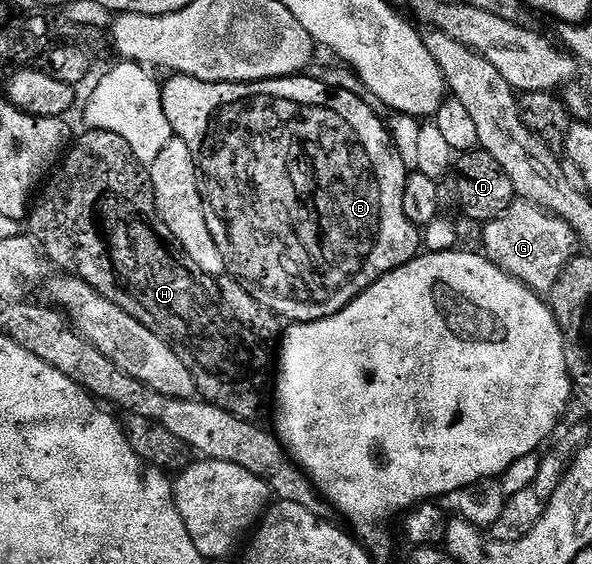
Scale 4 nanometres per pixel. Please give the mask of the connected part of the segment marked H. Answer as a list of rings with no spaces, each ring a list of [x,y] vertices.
[[[93,128],[84,131],[84,133],[79,141],[76,139],[68,147],[61,163],[50,173],[49,179],[42,185],[37,199],[30,209],[29,225],[31,224],[31,229],[29,229],[29,232],[37,241],[42,255],[50,263],[52,260],[57,267],[64,268],[62,270],[64,273],[79,277],[89,286],[93,286],[93,290],[100,292],[109,302],[121,306],[121,310],[125,310],[125,314],[137,318],[137,322],[141,322],[141,326],[153,330],[153,334],[157,334],[157,338],[164,340],[175,351],[177,358],[181,358],[181,362],[185,362],[185,366],[189,366],[189,372],[193,374],[195,391],[208,404],[217,406],[242,420],[258,421],[260,419],[258,417],[259,411],[263,408],[263,399],[267,396],[267,371],[270,368],[272,371],[273,368],[272,353],[270,356],[259,345],[262,344],[260,337],[256,336],[254,332],[245,330],[245,326],[238,324],[235,317],[229,314],[228,309],[221,303],[221,288],[216,277],[205,274],[201,270],[201,266],[197,266],[197,262],[193,262],[193,258],[189,258],[189,254],[185,254],[182,246],[173,239],[169,226],[165,226],[165,222],[159,217],[159,211],[155,205],[155,192],[151,189],[151,178],[148,169],[140,164],[138,158],[133,154],[133,150],[129,150],[129,142],[125,142],[125,138],[121,138],[121,134],[113,134],[109,130]]]

